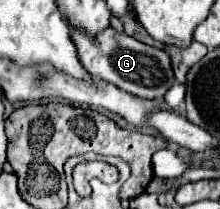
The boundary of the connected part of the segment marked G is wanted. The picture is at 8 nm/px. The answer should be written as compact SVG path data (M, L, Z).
M74 25L70 27L70 35L72 41L76 43L80 63L90 75L110 81L120 89L130 91L132 95L138 95L142 99L162 99L168 93L168 89L176 83L172 61L166 51L144 45L126 33L116 31L112 25L106 27L102 33L98 33L94 39L90 39L84 31L80 31Z

